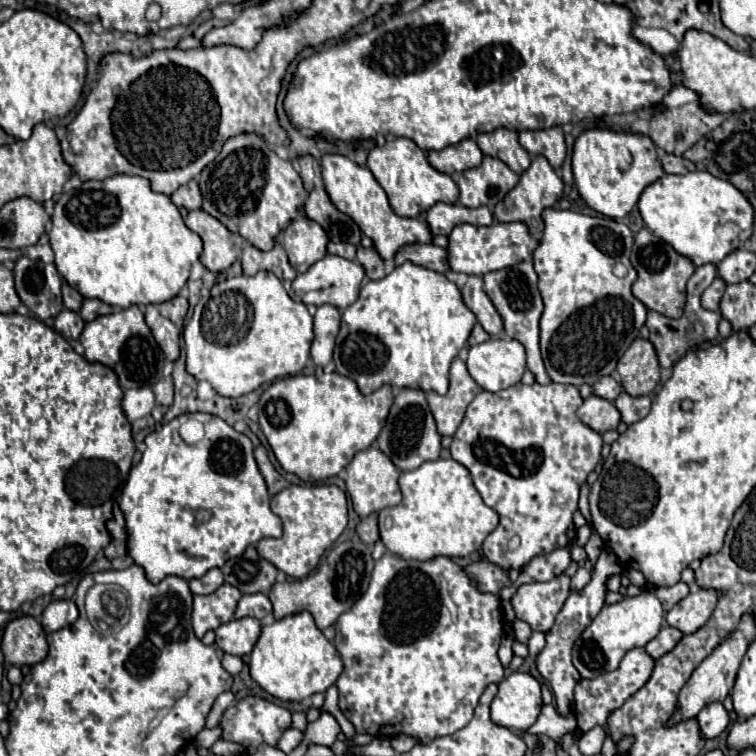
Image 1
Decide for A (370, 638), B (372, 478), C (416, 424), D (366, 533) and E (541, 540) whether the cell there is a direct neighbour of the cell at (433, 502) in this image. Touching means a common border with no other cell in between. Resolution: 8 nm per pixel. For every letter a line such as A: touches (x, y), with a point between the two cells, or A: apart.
A: touches (417, 559)
B: touches (401, 495)
C: touches (419, 465)
D: touches (377, 526)
E: touches (480, 497)

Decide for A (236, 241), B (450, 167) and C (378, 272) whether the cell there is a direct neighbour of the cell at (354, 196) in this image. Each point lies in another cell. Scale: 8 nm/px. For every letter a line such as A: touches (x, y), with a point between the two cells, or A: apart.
A: apart
B: apart
C: touches (379, 255)

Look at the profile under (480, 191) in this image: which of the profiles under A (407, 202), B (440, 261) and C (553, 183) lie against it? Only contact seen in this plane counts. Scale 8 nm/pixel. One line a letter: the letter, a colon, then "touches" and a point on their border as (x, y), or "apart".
A: touches (458, 189)
B: apart
C: touches (507, 192)

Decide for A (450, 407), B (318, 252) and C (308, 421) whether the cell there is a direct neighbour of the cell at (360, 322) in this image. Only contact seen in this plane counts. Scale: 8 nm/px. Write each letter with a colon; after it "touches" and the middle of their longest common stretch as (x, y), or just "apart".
A: touches (449, 380)
B: apart
C: touches (358, 386)

